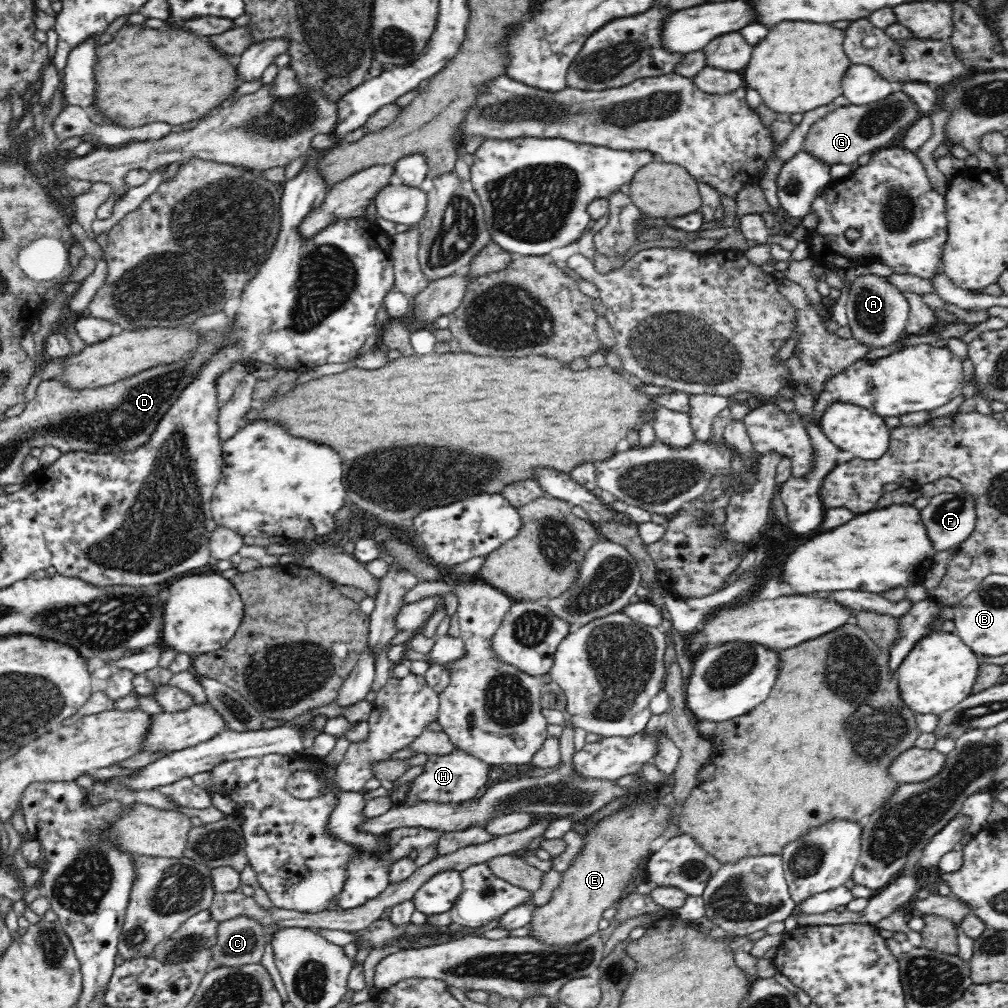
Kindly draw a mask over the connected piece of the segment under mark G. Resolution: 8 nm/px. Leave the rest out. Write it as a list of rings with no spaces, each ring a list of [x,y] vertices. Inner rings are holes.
[[[896,90],[887,100],[867,106],[839,107],[825,118],[817,120],[804,137],[802,151],[828,166],[854,164],[862,154],[888,147],[892,138],[898,138],[921,117],[918,106],[903,92]]]

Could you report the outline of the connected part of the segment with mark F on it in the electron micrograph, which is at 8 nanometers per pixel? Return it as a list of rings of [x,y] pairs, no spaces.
[[[964,490],[937,493],[922,510],[937,552],[954,549],[975,530],[976,497]]]

